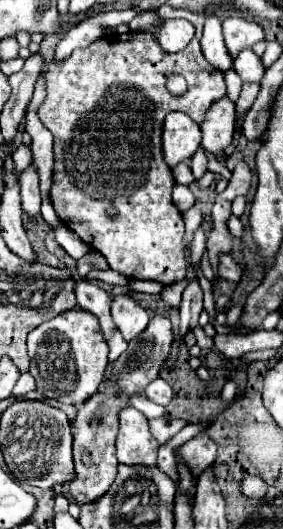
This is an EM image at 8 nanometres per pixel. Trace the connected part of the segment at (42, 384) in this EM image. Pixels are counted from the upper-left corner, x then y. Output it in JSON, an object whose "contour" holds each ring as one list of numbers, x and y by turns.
{"contour":[[74,307,72,311,64,311,64,315,52,317,48,323,42,323,28,335,28,355,30,355,30,373,36,379,38,391,44,393,46,399,58,399,60,403,84,403,90,395,98,391,98,385,104,379,104,371,108,365,108,345,104,343,100,323,92,313]]}

